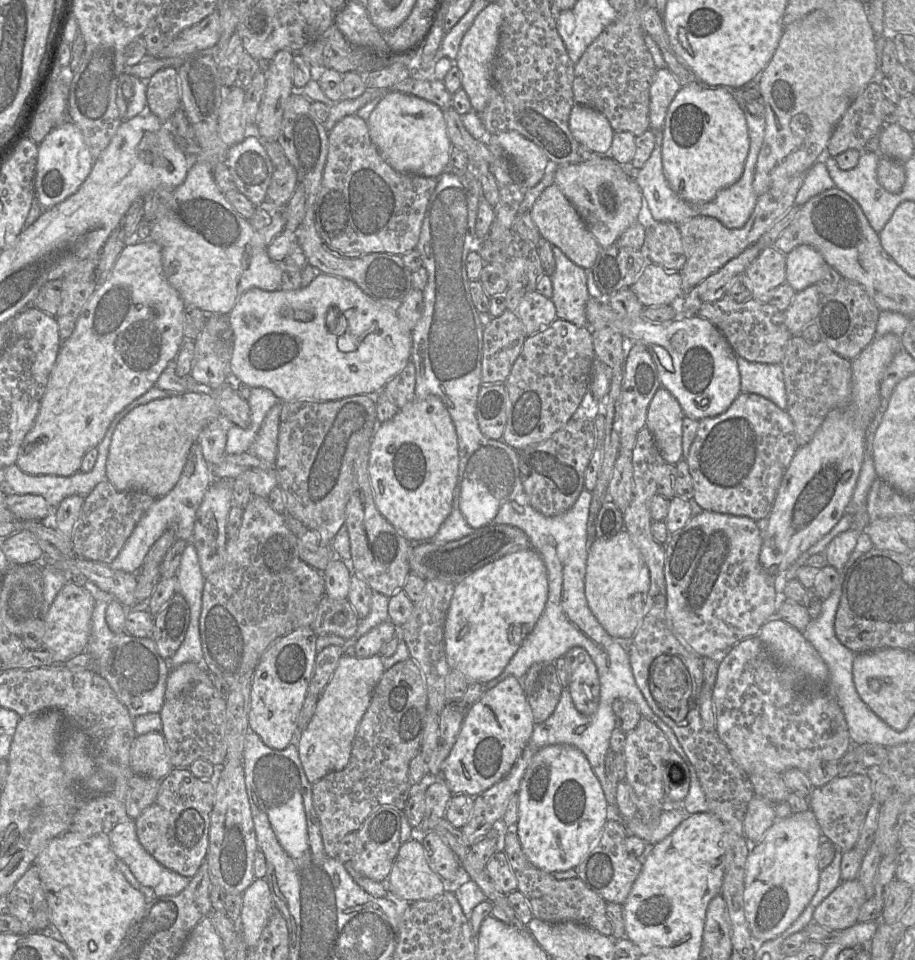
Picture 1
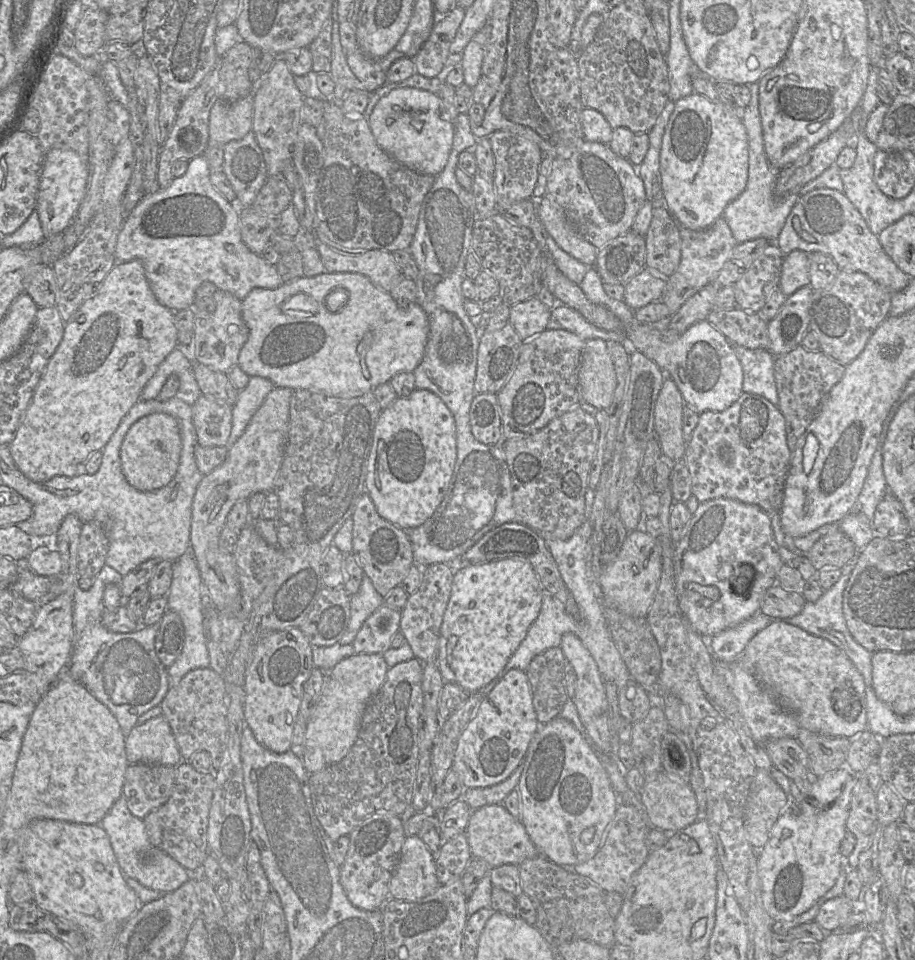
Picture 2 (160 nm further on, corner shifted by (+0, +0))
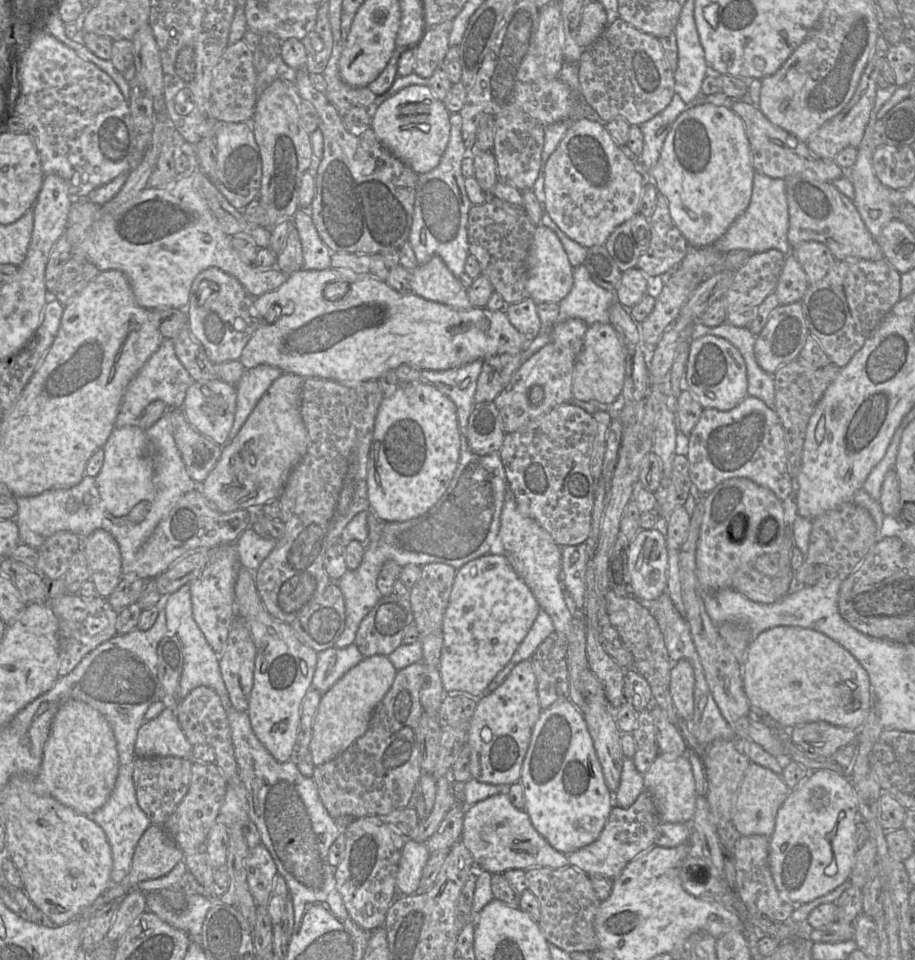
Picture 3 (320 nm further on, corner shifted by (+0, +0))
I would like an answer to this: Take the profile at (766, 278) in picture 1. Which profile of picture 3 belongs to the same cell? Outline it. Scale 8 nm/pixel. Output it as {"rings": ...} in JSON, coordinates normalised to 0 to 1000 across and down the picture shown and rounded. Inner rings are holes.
{"rings":[[[849,259],[823,264],[803,282],[800,295],[790,308],[795,319],[796,336],[807,341],[819,341],[825,331],[828,320],[840,306],[847,304],[859,267]]]}

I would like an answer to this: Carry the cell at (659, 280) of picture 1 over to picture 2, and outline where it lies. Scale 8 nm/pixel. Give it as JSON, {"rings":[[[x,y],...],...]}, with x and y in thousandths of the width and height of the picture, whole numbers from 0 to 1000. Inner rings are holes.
{"rings":[[[706,277],[683,297],[682,315],[696,323],[714,314],[721,314],[728,303],[729,291]]]}

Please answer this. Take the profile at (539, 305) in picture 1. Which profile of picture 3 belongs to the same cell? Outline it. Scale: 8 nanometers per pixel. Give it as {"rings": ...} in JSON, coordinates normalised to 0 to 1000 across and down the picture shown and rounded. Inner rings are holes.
{"rings":[[[578,309],[568,316],[554,318],[552,321],[557,336],[570,347],[577,355],[584,354],[592,343],[587,317],[585,313]]]}

